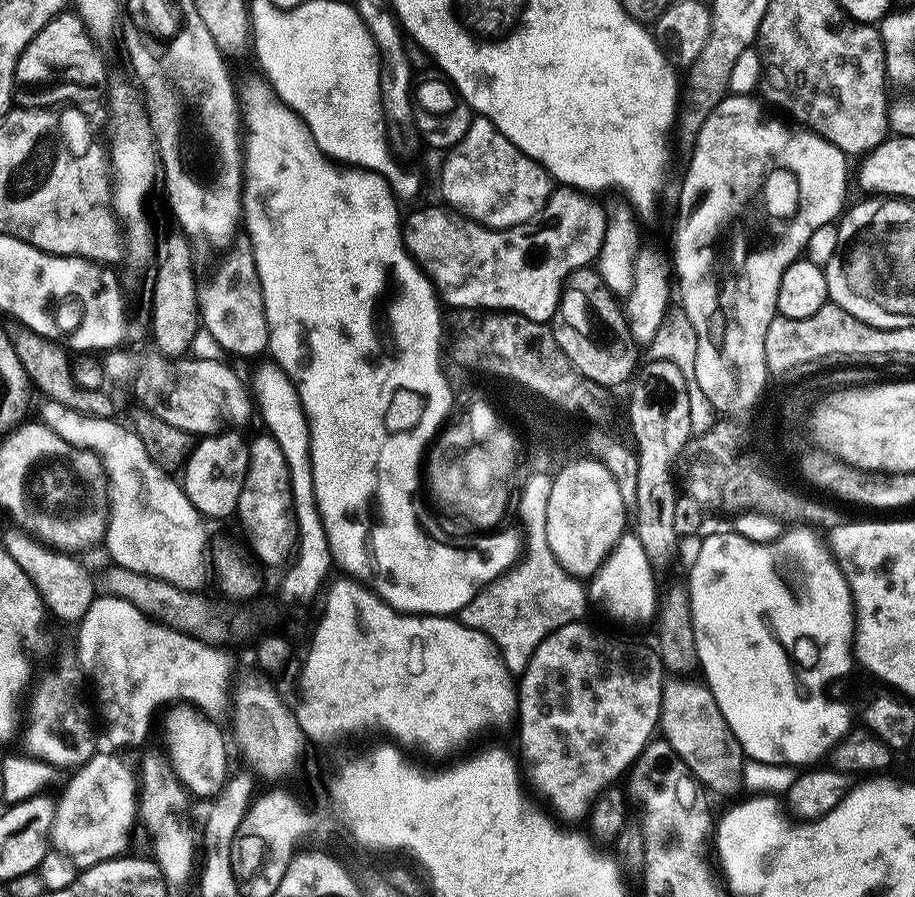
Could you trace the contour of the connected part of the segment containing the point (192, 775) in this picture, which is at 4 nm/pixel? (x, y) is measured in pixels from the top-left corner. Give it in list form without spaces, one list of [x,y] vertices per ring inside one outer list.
[[[176,706],[168,722],[172,729],[168,732],[168,748],[167,753],[170,755],[173,768],[176,769],[176,776],[179,777],[185,788],[193,797],[208,796],[207,798],[215,798],[222,790],[222,786],[227,784],[230,779],[230,771],[228,772],[228,744],[224,741],[224,736],[220,733],[221,725],[213,720],[209,720],[207,716],[201,714],[192,706]]]

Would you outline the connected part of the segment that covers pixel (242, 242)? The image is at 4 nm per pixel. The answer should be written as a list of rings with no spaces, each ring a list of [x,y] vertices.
[[[237,235],[234,243],[227,249],[224,261],[220,264],[220,269],[212,276],[212,281],[208,285],[199,289],[200,297],[200,319],[202,327],[210,330],[210,334],[214,334],[218,346],[222,346],[225,353],[236,356],[256,356],[262,353],[268,346],[268,323],[266,322],[266,310],[264,309],[264,295],[262,294],[262,286],[258,278],[258,270],[256,269],[256,259],[252,253],[252,242],[247,235]]]

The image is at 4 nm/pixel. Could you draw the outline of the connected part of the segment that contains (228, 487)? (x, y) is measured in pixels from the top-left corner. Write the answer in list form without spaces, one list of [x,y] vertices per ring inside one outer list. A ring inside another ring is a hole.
[[[221,430],[203,437],[183,461],[182,487],[190,502],[204,518],[213,516],[214,519],[220,520],[223,516],[233,515],[236,512],[236,503],[242,494],[242,486],[248,469],[249,446],[249,441],[243,440],[236,432],[238,431]]]

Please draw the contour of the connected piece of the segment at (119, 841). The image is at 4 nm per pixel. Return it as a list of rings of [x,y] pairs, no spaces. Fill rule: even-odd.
[[[103,752],[90,757],[71,776],[56,804],[50,842],[55,851],[69,856],[83,870],[129,849],[130,834],[138,820],[139,783],[133,767]]]

